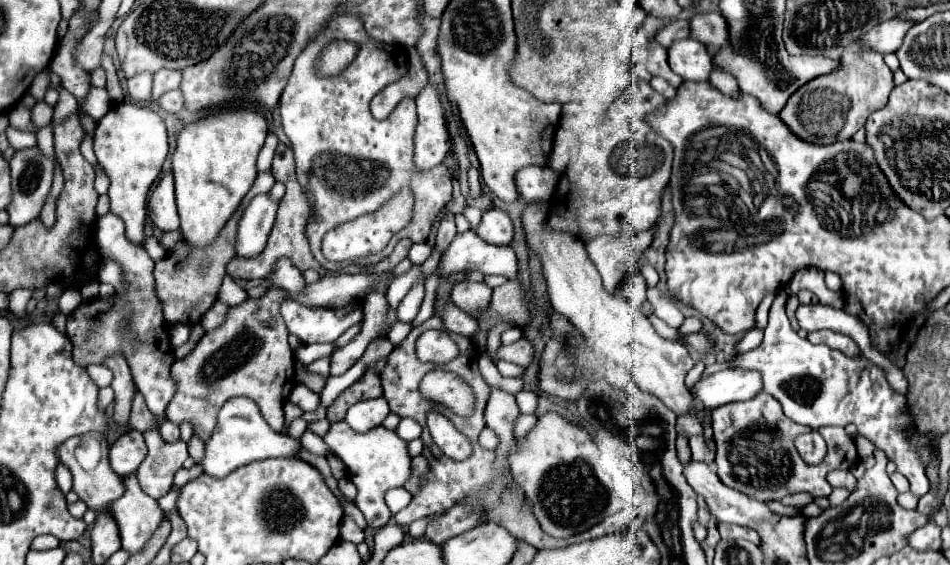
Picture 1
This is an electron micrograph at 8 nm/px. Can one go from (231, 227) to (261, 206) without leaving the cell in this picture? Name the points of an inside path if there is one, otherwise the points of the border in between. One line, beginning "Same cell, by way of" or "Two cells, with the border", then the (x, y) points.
Two cells, with the border (236, 256), (238, 225), (246, 207), (248, 207), (250, 201), (254, 200), (254, 197), (269, 193)

